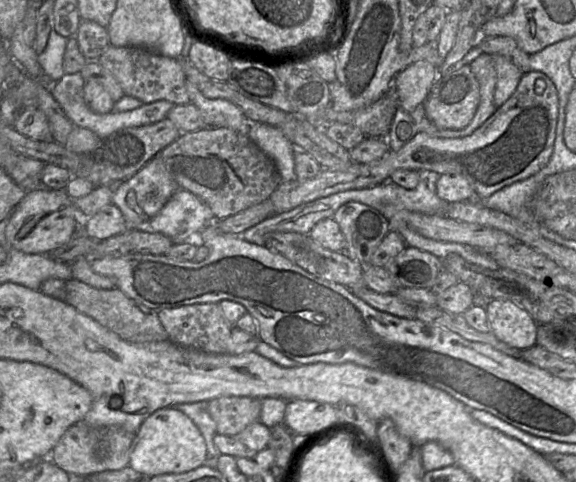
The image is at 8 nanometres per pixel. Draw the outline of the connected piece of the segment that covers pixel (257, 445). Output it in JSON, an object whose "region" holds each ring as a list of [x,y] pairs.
{"region":[[[260,420],[236,435],[215,434],[213,442],[221,454],[234,458],[253,457],[268,446],[270,429]]]}

